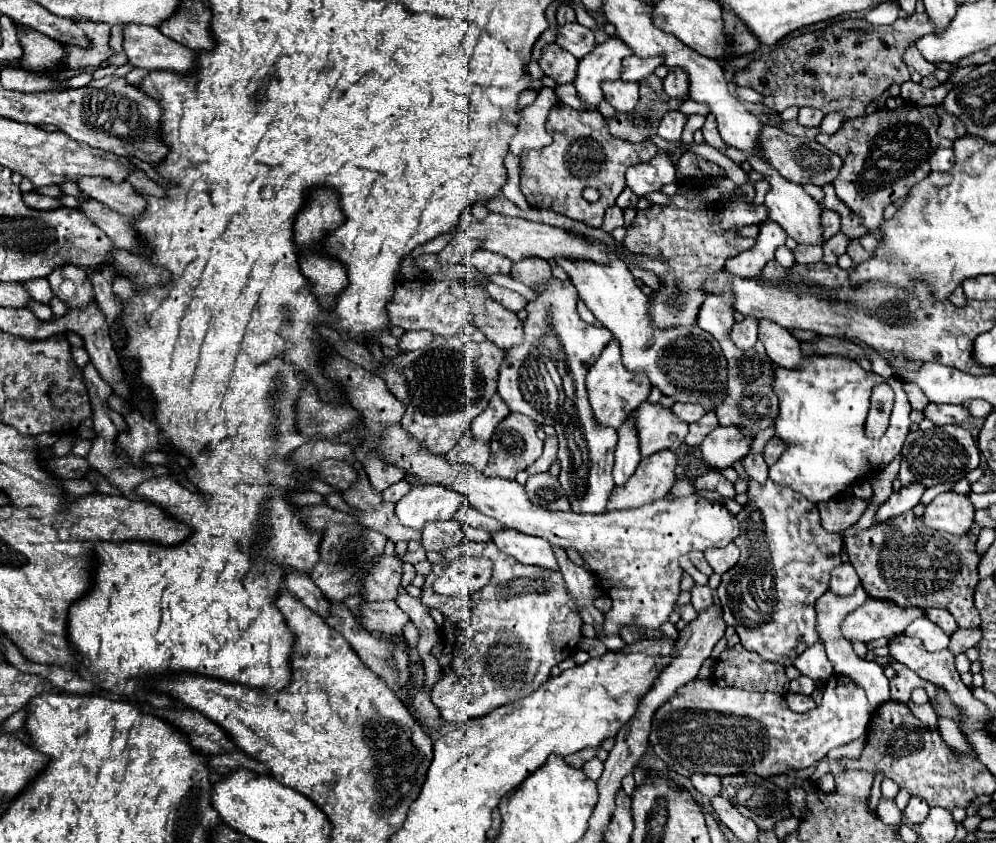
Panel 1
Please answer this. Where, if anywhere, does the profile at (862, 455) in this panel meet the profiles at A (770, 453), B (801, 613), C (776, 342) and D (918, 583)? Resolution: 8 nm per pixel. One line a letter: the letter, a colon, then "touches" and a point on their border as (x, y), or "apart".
A: touches (781, 453)
B: touches (793, 490)
C: touches (794, 368)
D: apart

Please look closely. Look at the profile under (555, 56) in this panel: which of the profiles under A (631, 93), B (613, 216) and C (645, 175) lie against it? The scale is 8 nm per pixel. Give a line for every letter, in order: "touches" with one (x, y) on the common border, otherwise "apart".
A: apart
B: apart
C: apart

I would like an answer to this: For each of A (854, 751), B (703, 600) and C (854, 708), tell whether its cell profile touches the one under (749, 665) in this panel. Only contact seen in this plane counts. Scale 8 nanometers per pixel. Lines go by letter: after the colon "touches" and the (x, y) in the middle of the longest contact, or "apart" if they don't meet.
A: apart
B: apart
C: touches (745, 689)

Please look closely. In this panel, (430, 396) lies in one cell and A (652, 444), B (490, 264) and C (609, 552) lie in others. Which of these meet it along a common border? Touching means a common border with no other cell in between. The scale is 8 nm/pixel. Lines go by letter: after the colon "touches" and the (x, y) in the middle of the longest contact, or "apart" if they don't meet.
A: apart
B: apart
C: touches (419, 443)

